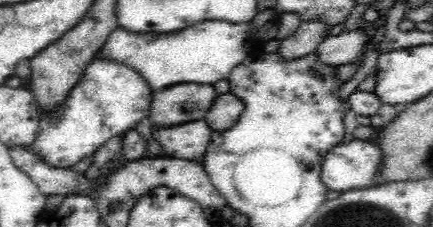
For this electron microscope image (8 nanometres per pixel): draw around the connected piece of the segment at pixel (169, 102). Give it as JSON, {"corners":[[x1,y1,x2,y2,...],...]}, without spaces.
{"corners":[[177,84,152,92,151,111,148,115,152,129,163,129,171,125,203,120,218,96,213,85]]}

